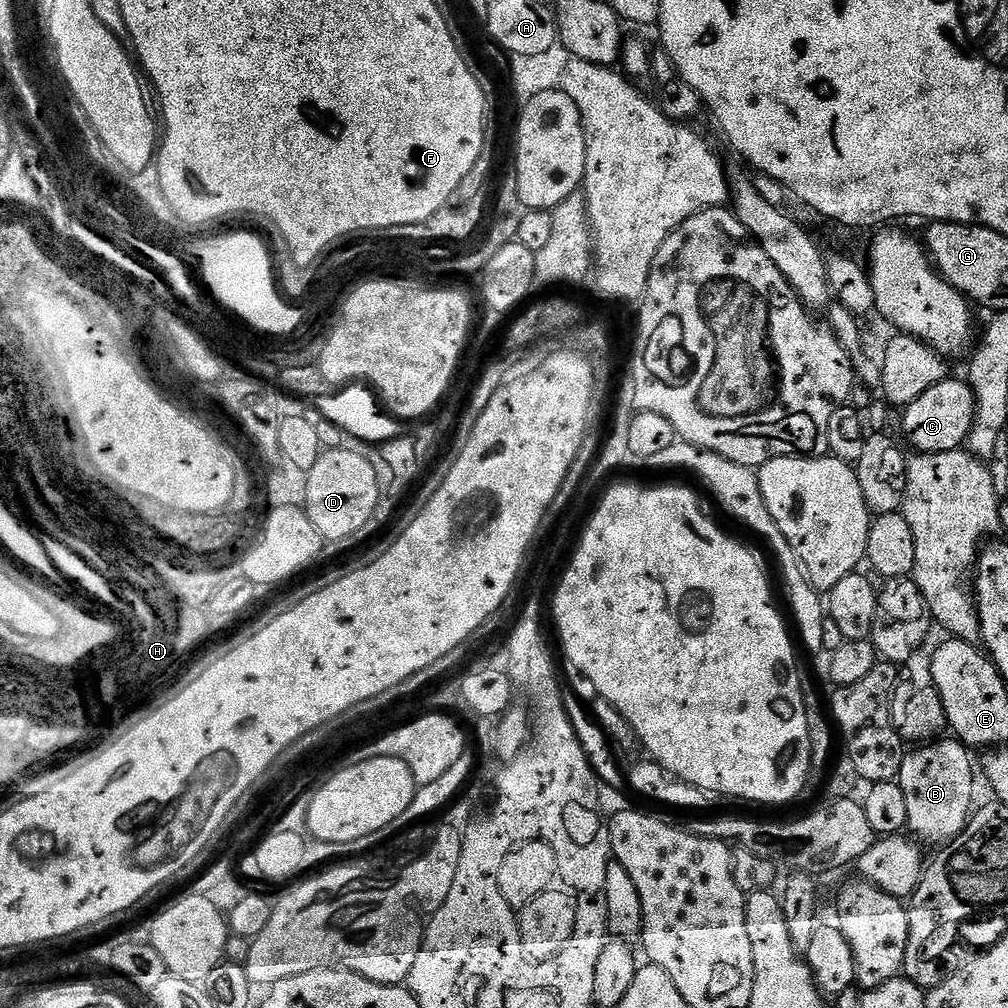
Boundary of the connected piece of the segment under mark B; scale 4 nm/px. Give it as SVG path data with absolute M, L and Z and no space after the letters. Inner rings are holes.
M955 738L944 739L907 751L902 770L896 779L904 794L909 831L912 830L912 834L923 843L936 844L935 846L943 845L963 832L970 819L970 808L974 800L971 751Z

